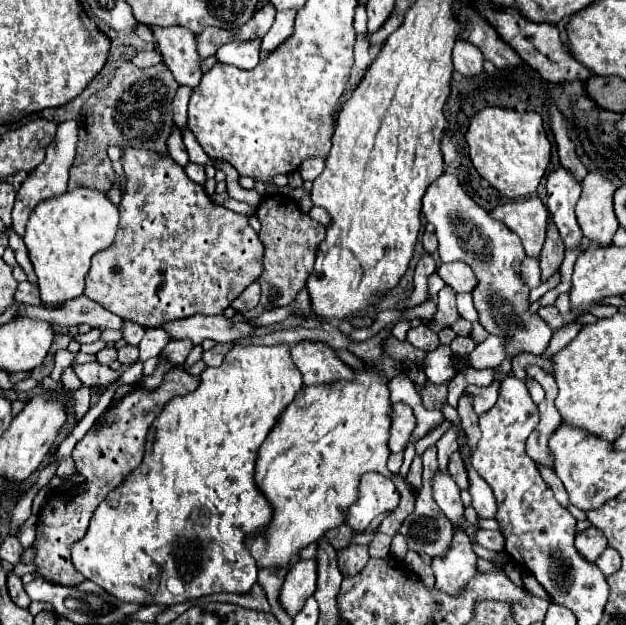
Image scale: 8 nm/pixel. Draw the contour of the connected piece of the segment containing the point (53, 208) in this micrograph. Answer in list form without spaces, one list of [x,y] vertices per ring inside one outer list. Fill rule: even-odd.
[[[73,189],[35,207],[23,241],[39,279],[43,303],[57,305],[83,295],[91,257],[111,247],[117,235],[117,225],[119,209],[113,205],[107,193],[95,189]]]

